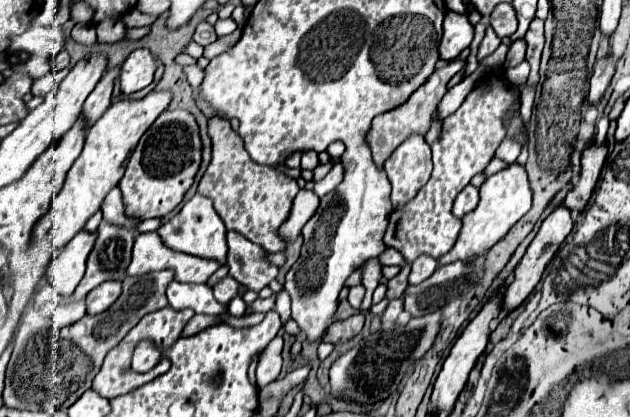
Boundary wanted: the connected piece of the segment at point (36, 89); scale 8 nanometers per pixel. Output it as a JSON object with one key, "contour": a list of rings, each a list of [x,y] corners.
{"contour":[[[49,72],[47,76],[43,76],[43,78],[39,78],[39,80],[35,80],[35,84],[33,84],[33,88],[31,88],[31,94],[33,96],[47,96],[49,92],[53,92],[57,88],[57,82],[55,82],[55,78],[53,78],[53,74]]]}

